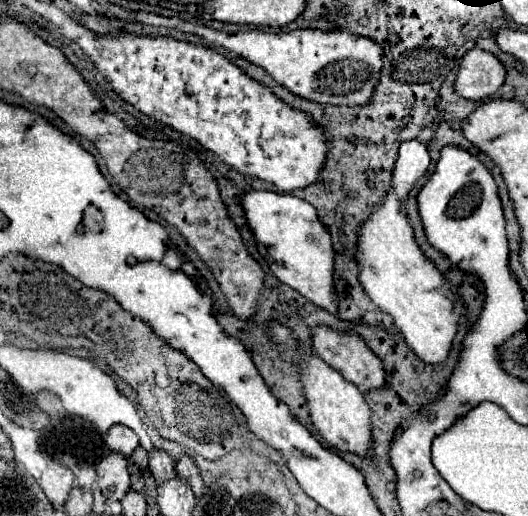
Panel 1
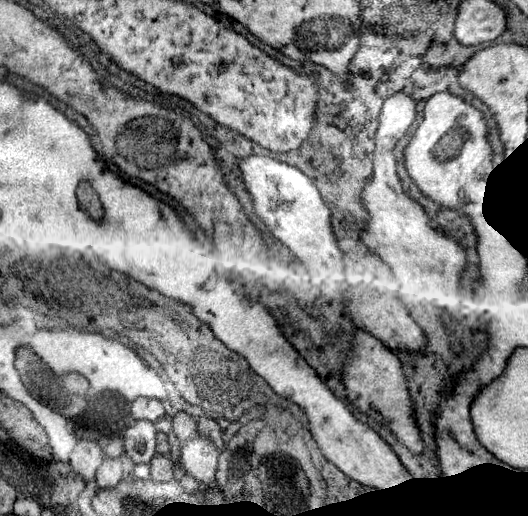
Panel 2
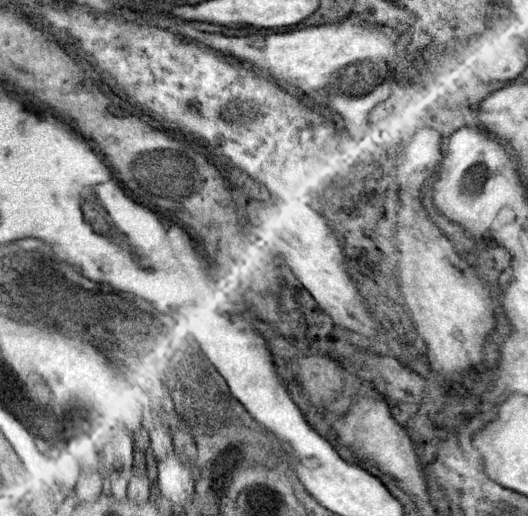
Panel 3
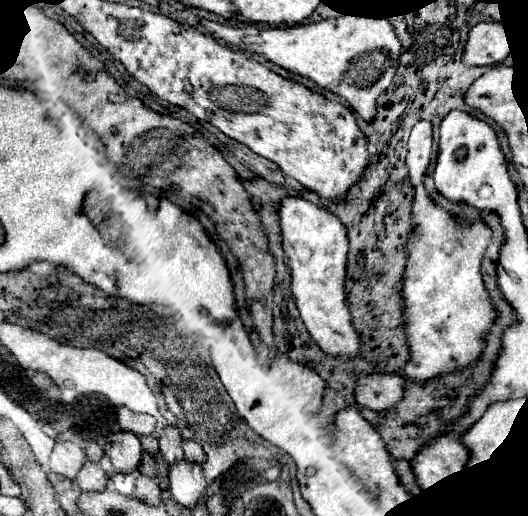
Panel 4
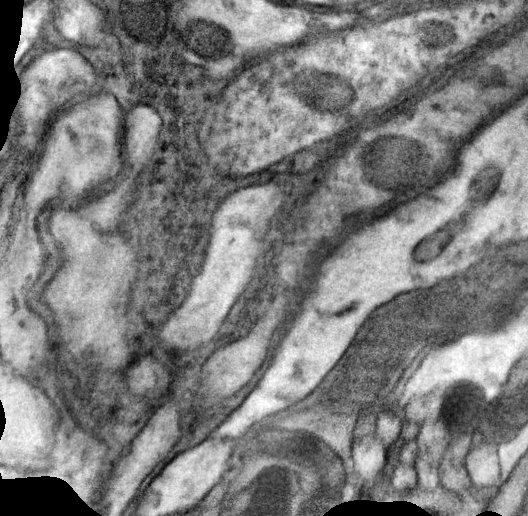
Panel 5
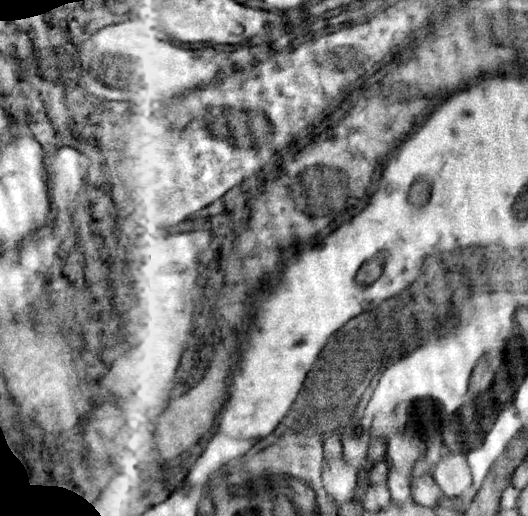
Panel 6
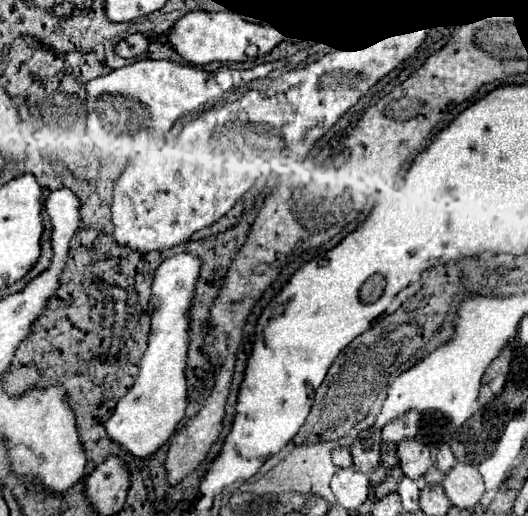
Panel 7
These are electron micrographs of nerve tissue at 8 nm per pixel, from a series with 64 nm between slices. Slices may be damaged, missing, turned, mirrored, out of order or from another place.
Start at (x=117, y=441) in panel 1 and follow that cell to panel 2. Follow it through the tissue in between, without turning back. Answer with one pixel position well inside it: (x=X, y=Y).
(x=143, y=408)

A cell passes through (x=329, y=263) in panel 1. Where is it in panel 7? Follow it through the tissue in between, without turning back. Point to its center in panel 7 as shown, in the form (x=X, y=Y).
(x=143, y=420)

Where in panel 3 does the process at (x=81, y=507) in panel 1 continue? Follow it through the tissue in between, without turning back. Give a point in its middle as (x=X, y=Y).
(x=90, y=487)

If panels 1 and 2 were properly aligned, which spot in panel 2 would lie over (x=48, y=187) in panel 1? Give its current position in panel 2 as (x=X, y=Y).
(x=38, y=173)

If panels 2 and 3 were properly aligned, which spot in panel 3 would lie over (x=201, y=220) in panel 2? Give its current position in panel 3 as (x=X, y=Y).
(x=205, y=248)

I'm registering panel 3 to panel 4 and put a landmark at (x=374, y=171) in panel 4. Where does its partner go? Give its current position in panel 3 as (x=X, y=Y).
(x=358, y=173)

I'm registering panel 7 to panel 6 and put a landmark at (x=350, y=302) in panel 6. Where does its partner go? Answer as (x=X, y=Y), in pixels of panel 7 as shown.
(x=356, y=317)

